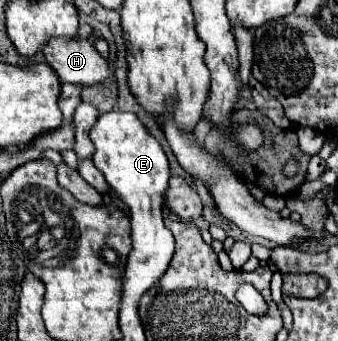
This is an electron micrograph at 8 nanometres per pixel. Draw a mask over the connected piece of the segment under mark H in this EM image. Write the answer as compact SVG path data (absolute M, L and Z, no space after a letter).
M51 38L43 48L47 64L59 74L61 82L91 86L109 76L105 58L87 40Z

